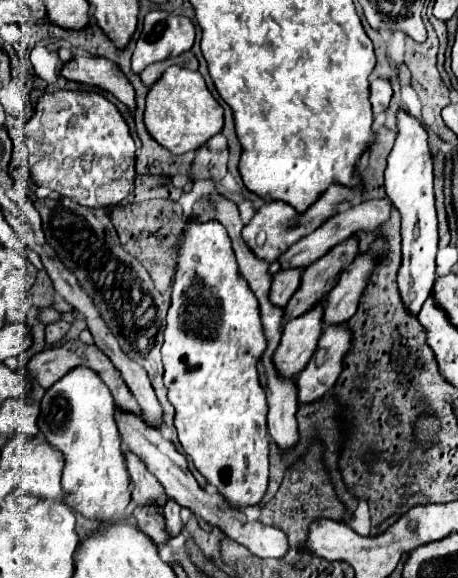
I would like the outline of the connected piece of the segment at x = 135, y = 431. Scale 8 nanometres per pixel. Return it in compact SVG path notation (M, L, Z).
M116 410L116 424L118 424L118 430L120 430L120 436L122 436L124 444L146 464L146 468L162 484L164 492L168 496L172 496L180 506L192 510L192 514L204 518L210 526L220 528L228 538L232 538L234 542L240 542L242 546L246 546L258 558L284 558L286 556L286 552L290 548L288 546L288 536L282 530L278 530L274 526L264 526L258 520L252 524L250 520L246 520L244 512L230 510L222 496L218 496L218 494L214 496L214 494L208 494L206 490L202 490L198 486L198 482L194 480L192 472L188 470L186 458L174 448L174 444L170 440L166 440L160 434L160 430L146 426L138 416L122 412L122 410Z

